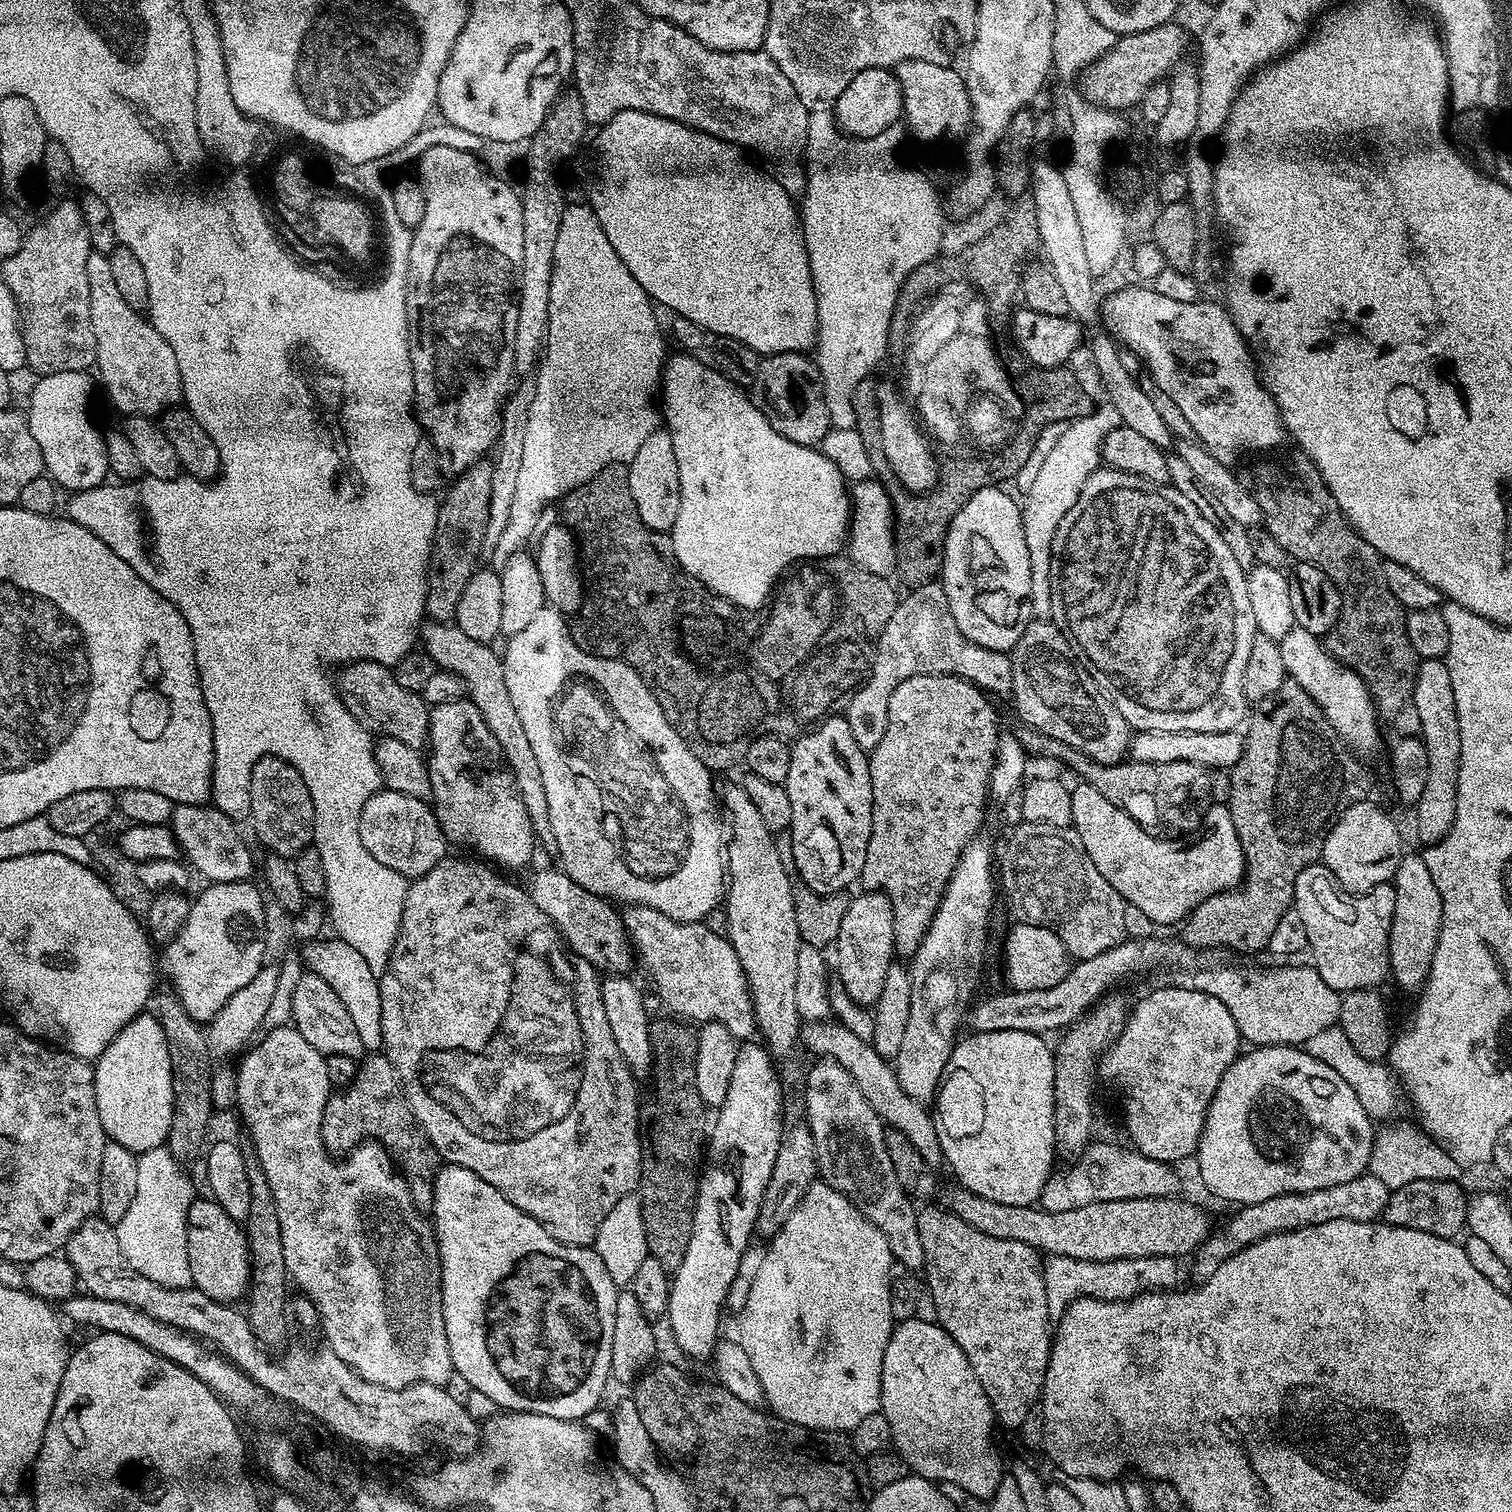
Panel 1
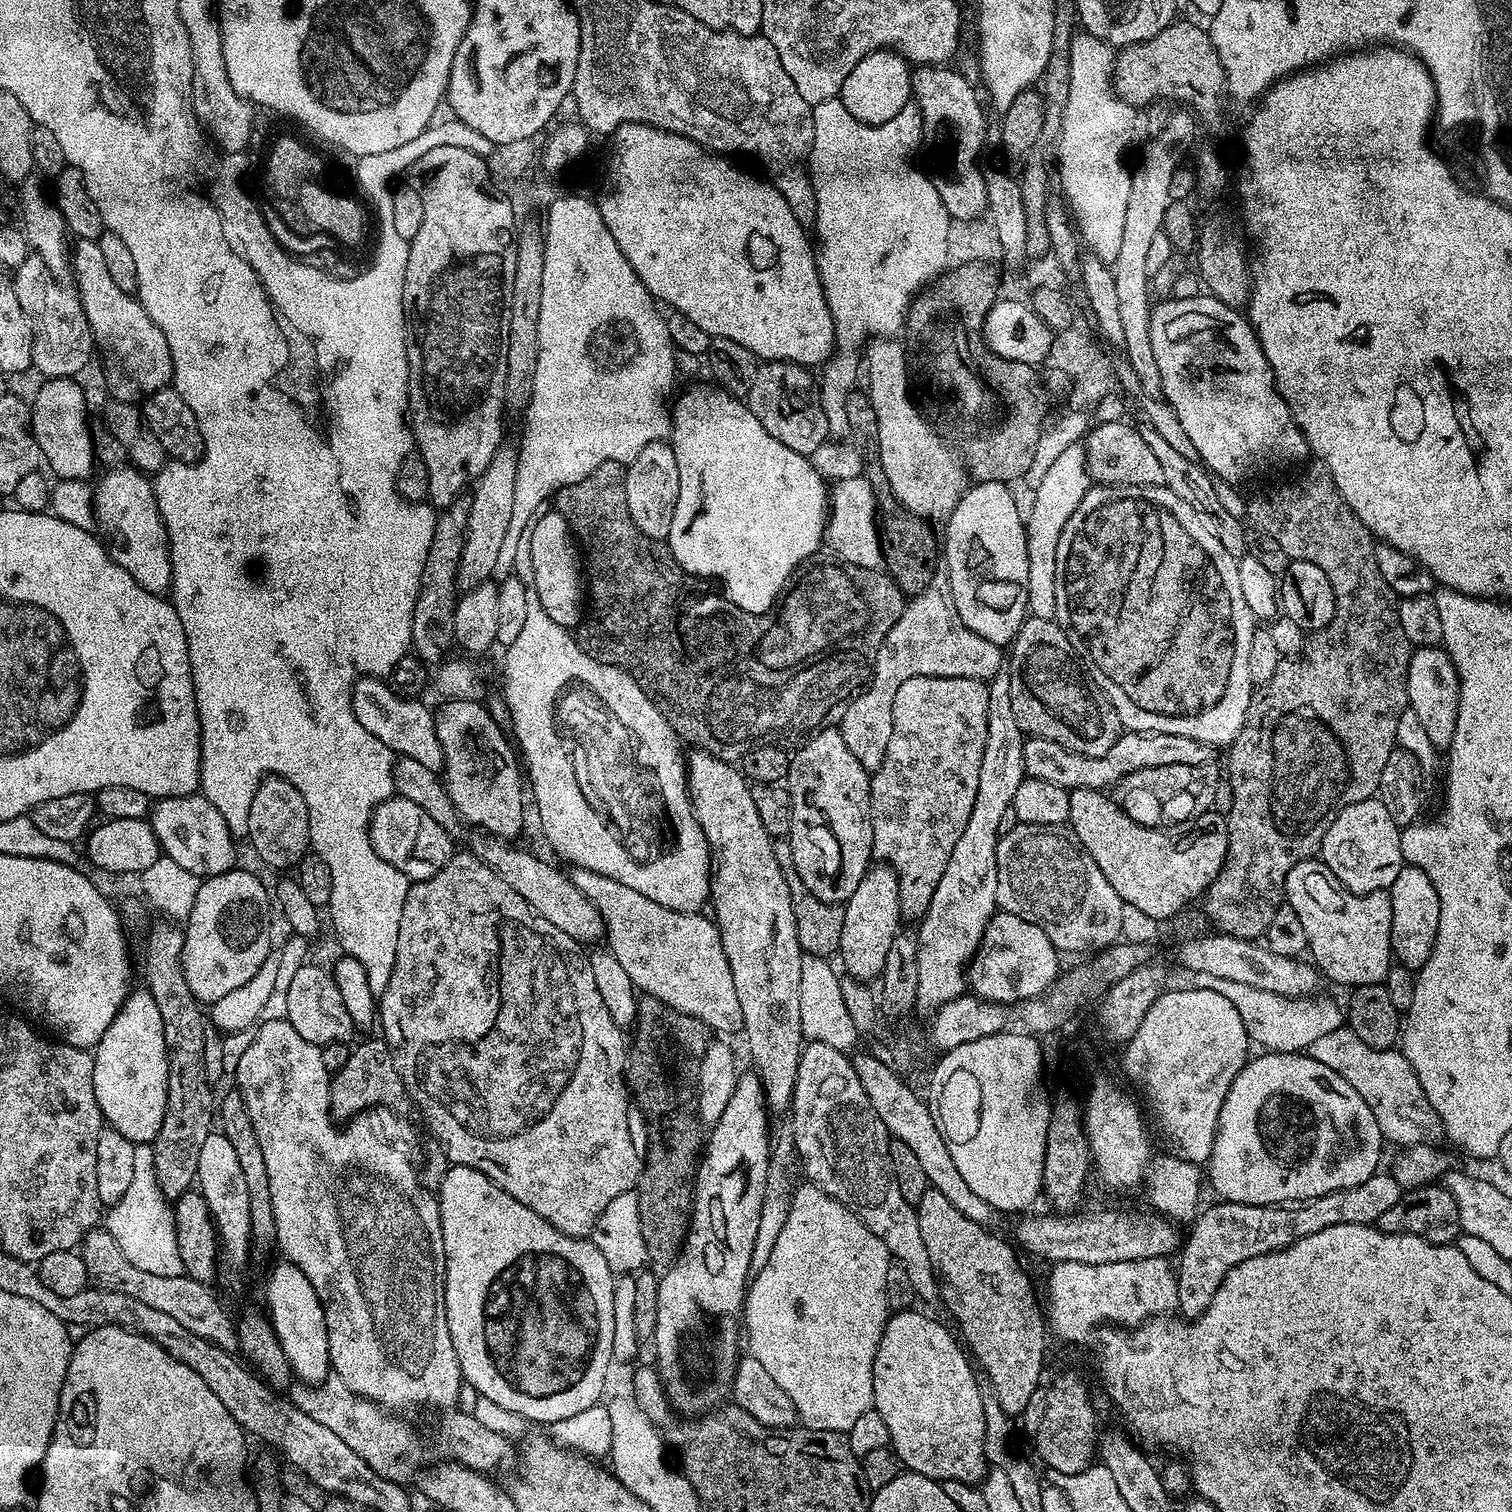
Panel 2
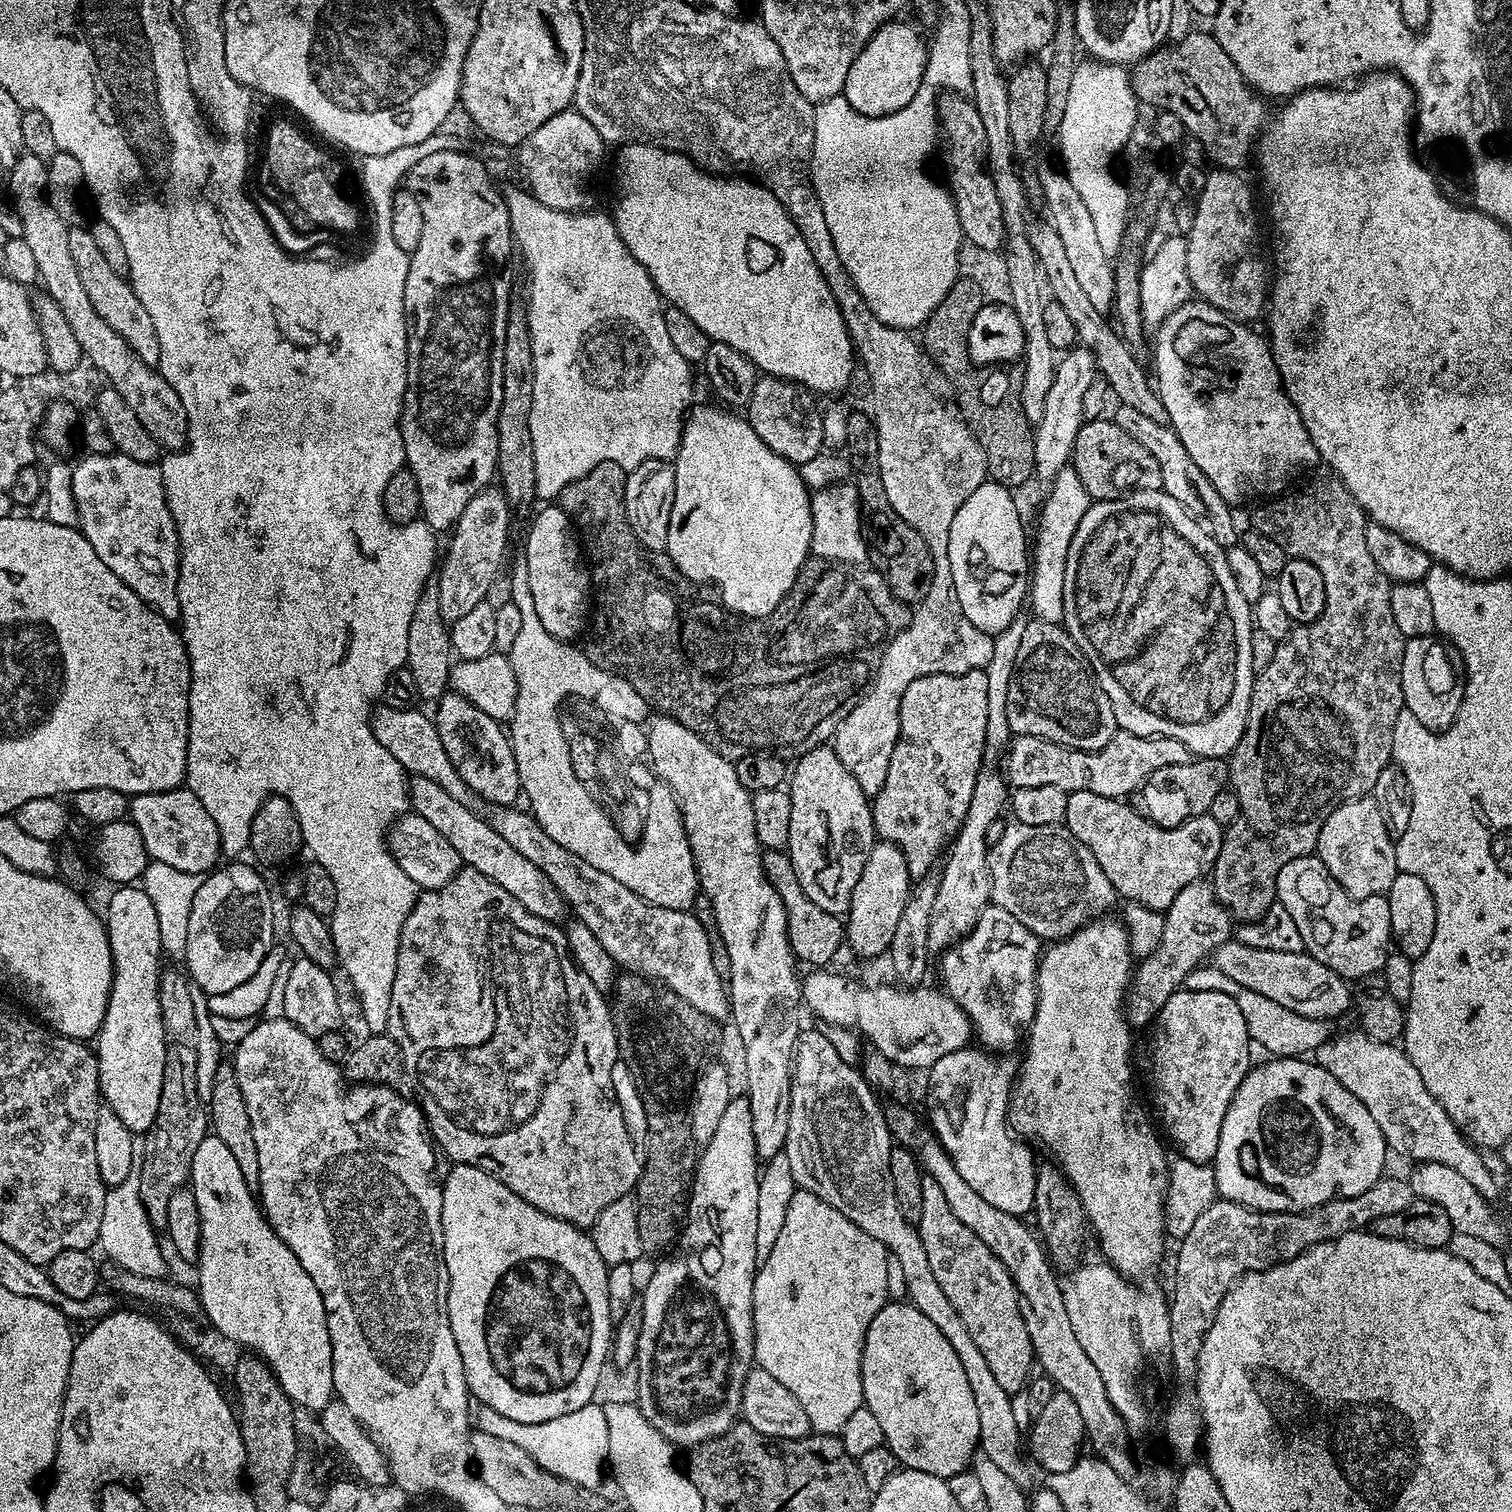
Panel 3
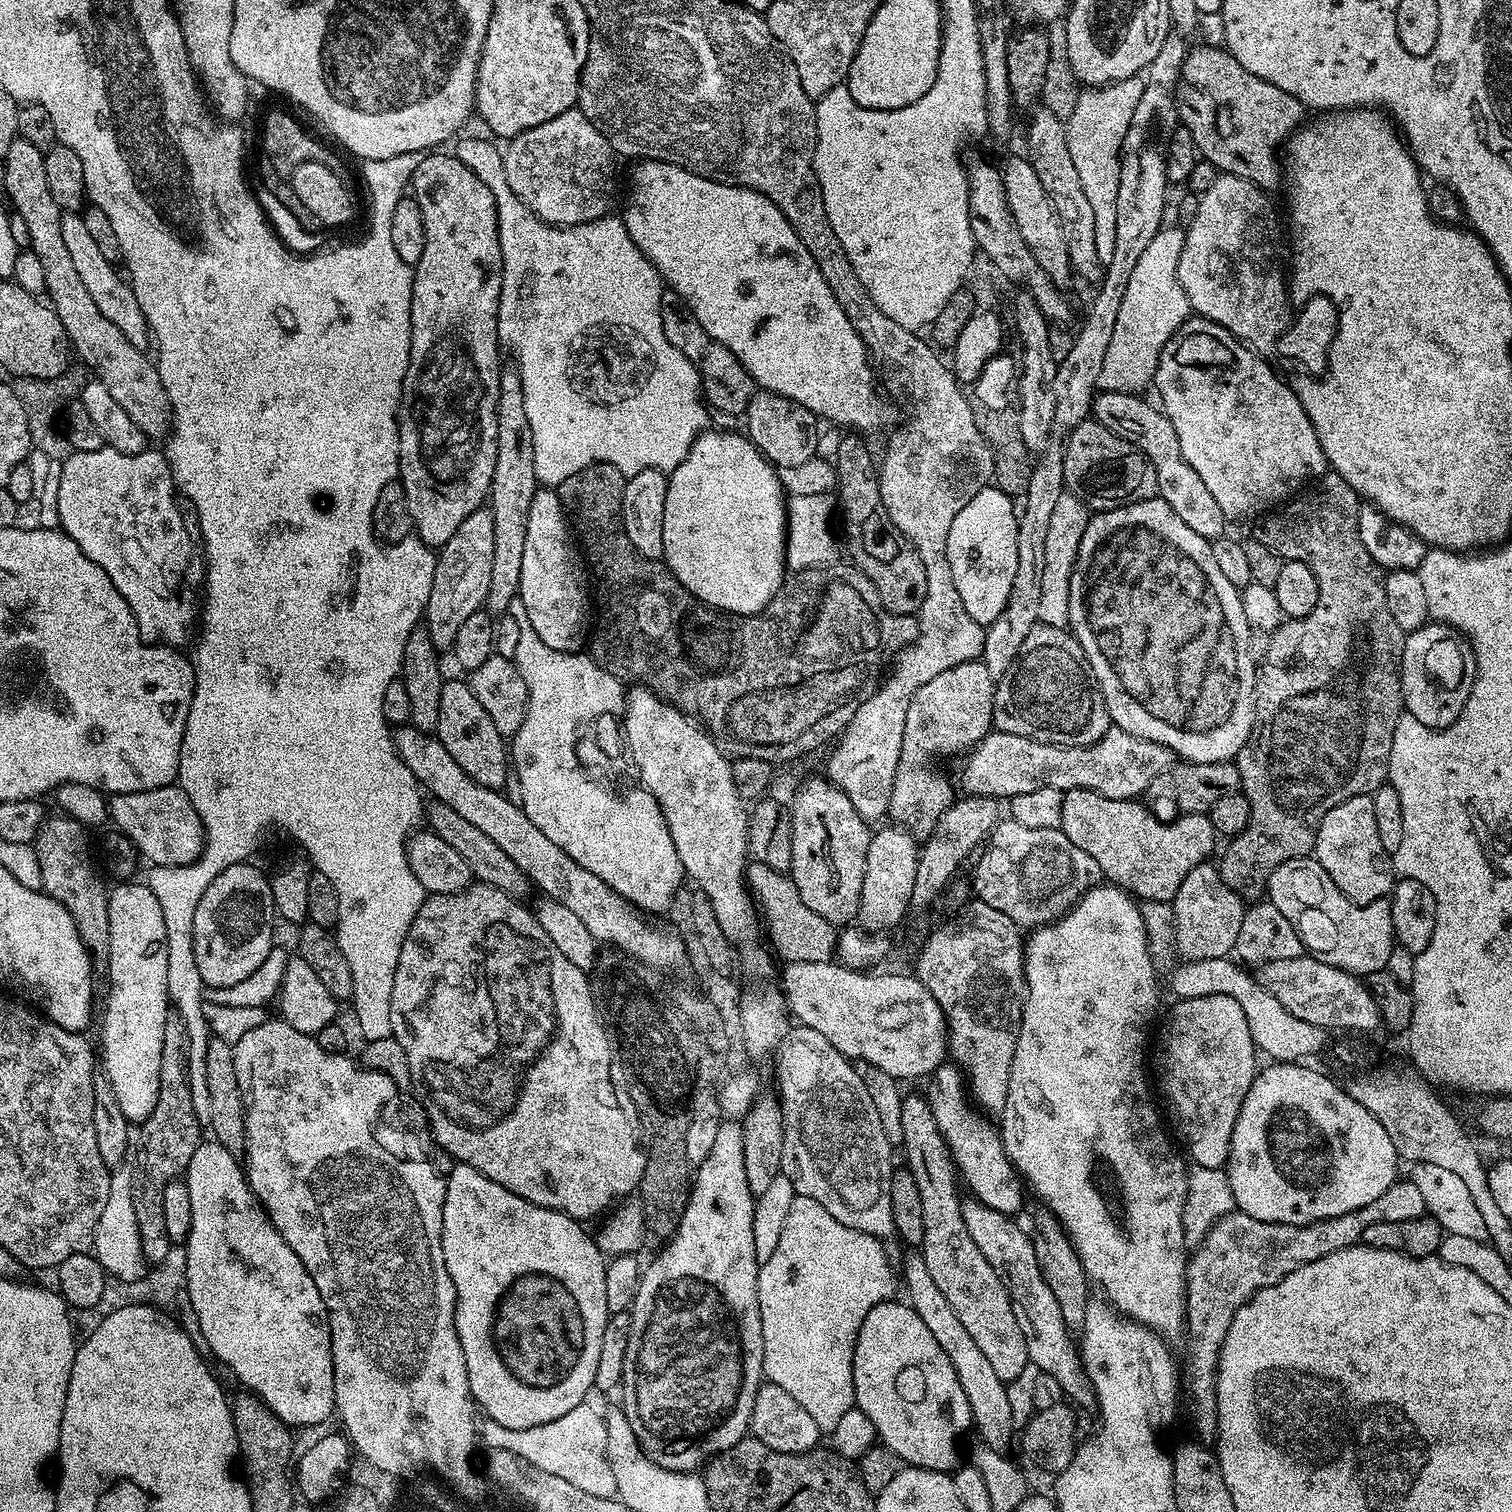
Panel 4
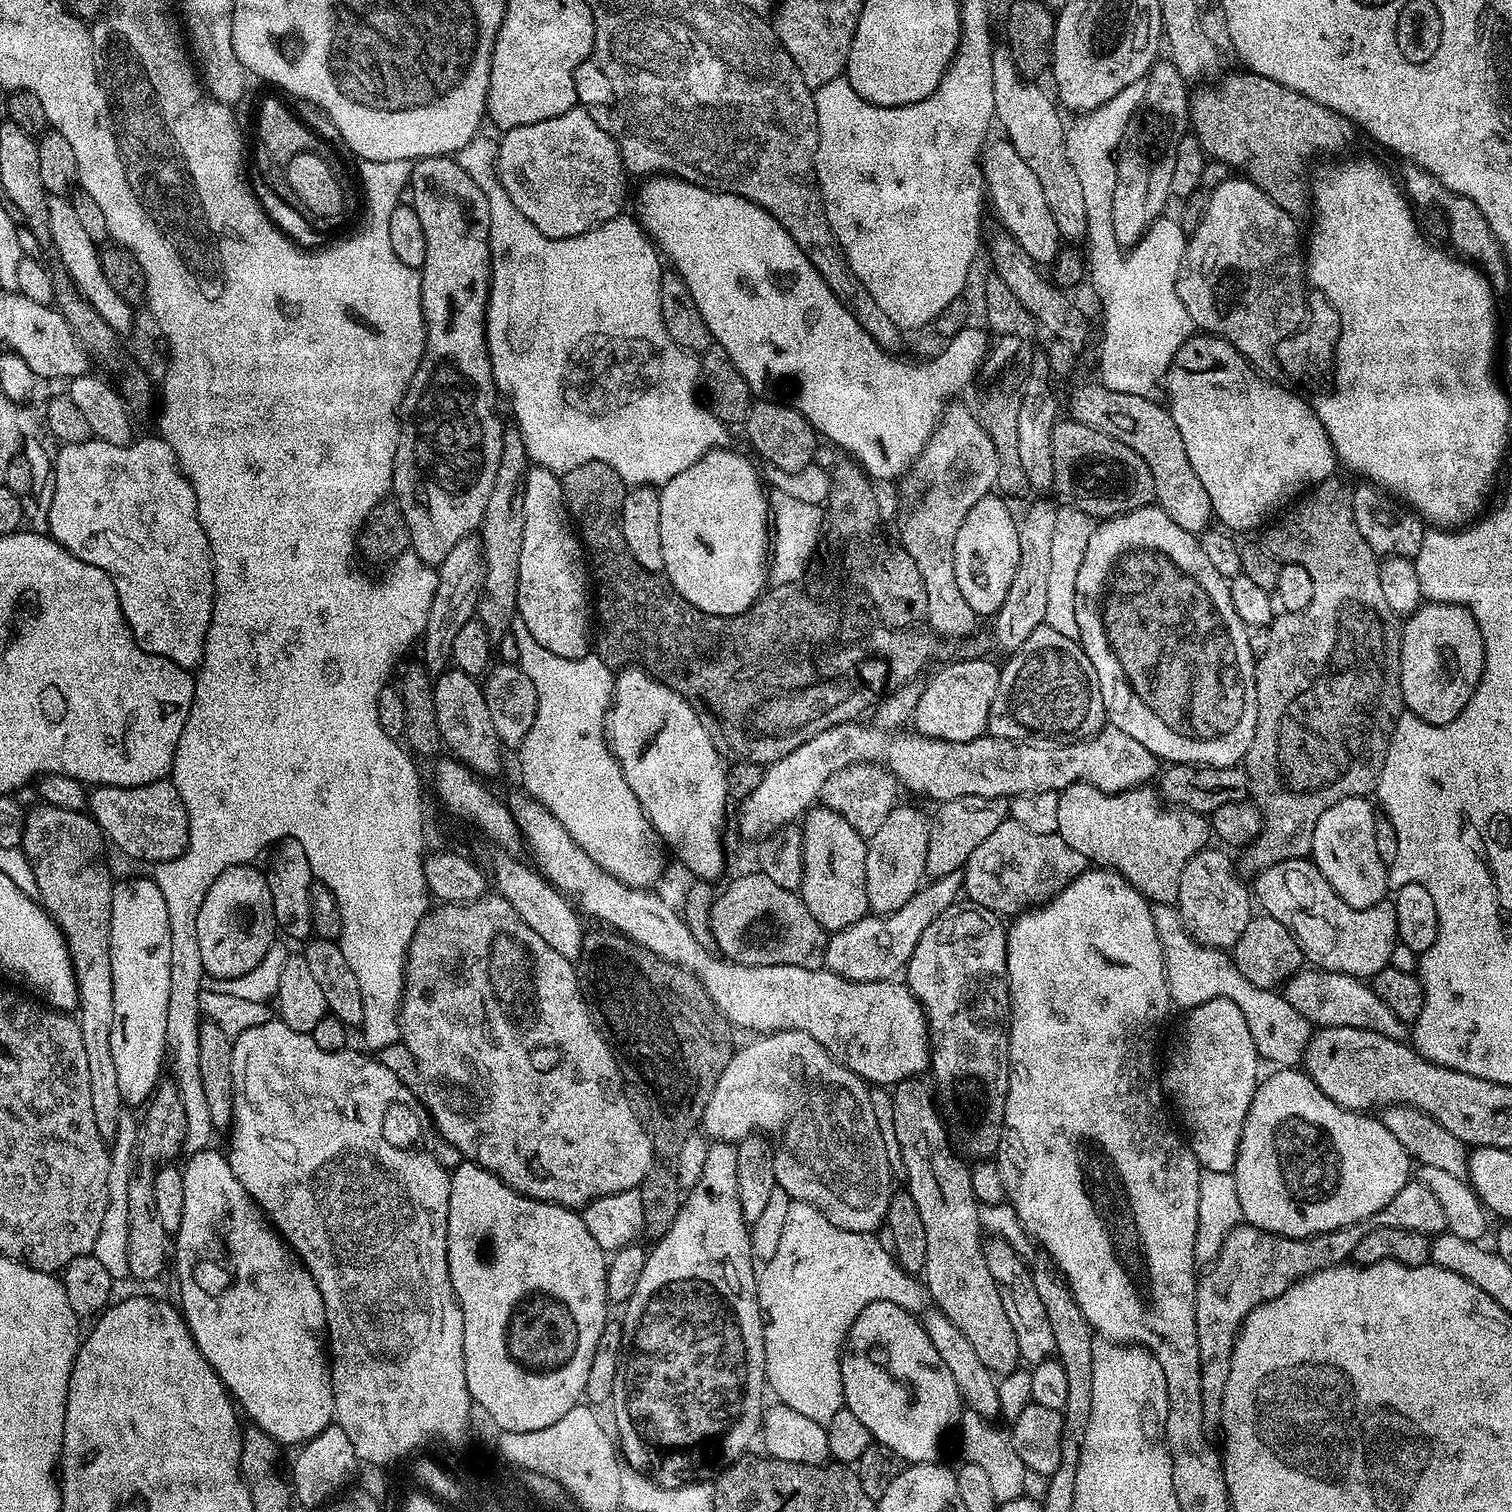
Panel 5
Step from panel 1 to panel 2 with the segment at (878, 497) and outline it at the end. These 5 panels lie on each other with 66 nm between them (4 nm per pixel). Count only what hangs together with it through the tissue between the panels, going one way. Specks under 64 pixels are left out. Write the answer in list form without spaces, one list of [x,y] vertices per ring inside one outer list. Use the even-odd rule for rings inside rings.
[[[867,475],[858,478],[842,478],[831,485],[828,493],[828,522],[826,544],[845,564],[863,568],[880,568],[884,562],[884,549],[878,527],[876,492],[870,486]]]

